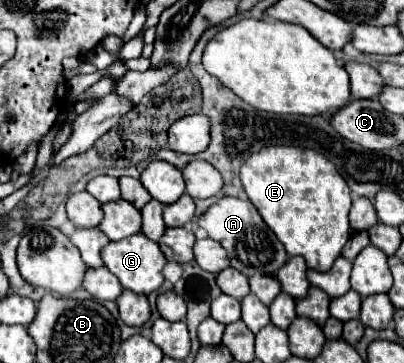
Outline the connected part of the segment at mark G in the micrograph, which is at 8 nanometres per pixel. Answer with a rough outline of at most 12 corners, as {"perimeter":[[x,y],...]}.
{"perimeter":[[143,233],[101,249],[105,267],[133,293],[165,277],[159,245]]}

